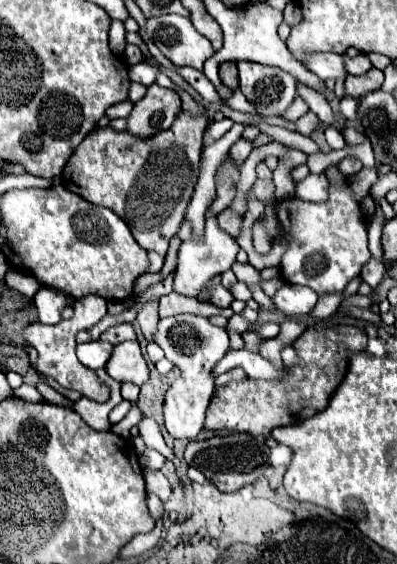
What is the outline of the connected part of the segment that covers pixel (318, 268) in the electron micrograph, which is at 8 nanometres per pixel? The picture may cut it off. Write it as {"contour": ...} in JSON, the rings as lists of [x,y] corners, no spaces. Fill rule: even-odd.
{"contour":[[[346,181],[330,183],[328,193],[330,193],[330,197],[322,203],[304,201],[298,197],[276,201],[276,215],[282,225],[282,239],[286,241],[286,251],[280,261],[282,279],[286,283],[306,285],[306,287],[314,289],[318,295],[332,293],[332,291],[344,291],[348,281],[352,277],[358,277],[362,267],[372,257],[368,251],[368,235],[366,235],[366,221],[362,215],[362,207],[360,207],[360,201],[354,197],[350,185]]]}

